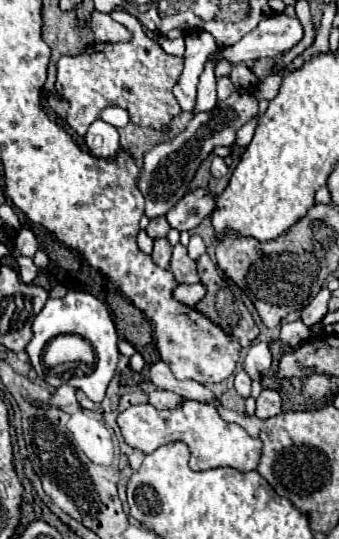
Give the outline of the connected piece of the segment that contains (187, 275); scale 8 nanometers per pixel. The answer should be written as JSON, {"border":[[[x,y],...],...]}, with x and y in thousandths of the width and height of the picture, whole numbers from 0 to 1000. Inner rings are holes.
{"border":[[[519,455],[507,462],[507,484],[501,484],[501,503],[513,506],[513,518],[525,525],[584,525],[584,506],[578,506],[578,484],[555,477],[555,466],[543,455]]]}

